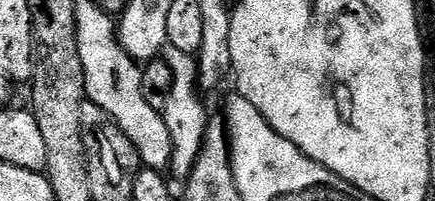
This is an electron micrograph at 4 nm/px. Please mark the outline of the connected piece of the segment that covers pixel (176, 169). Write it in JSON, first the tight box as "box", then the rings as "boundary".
{"box":[161,46,209,182],"boundary":[[[167,46],[161,54],[162,61],[166,62],[173,74],[173,92],[169,92],[169,104],[161,111],[163,120],[169,130],[171,154],[168,173],[172,181],[185,182],[192,172],[192,166],[200,154],[205,128],[209,115],[203,108],[201,91],[199,88],[199,63],[196,55],[186,54],[178,48]]]}

